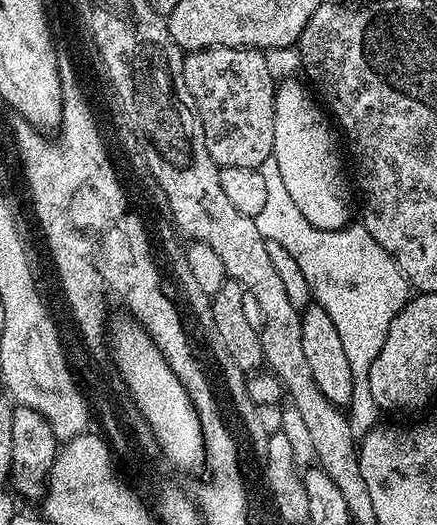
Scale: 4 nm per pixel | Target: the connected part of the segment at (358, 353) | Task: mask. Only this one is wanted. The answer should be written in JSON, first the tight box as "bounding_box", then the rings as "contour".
{"bounding_box":[256,157,411,440],"contour":[[[273,157],[263,160],[259,169],[263,180],[267,180],[267,200],[263,204],[263,212],[259,212],[256,219],[257,227],[265,240],[275,240],[275,244],[280,244],[295,259],[295,264],[299,264],[299,269],[303,271],[303,280],[307,280],[309,285],[312,301],[321,306],[327,312],[327,316],[331,316],[331,321],[339,331],[347,361],[351,364],[351,376],[354,379],[353,401],[347,407],[347,417],[353,429],[354,438],[360,440],[379,422],[377,419],[379,410],[373,405],[368,377],[371,366],[375,364],[375,356],[379,356],[379,348],[383,348],[383,342],[387,340],[387,334],[395,316],[411,298],[410,284],[404,272],[395,264],[395,260],[377,243],[375,236],[367,232],[365,226],[350,224],[341,230],[315,228],[315,224],[311,224],[307,216],[299,212],[295,200],[291,200],[291,195],[287,193],[283,176],[279,176],[277,161]]]}

